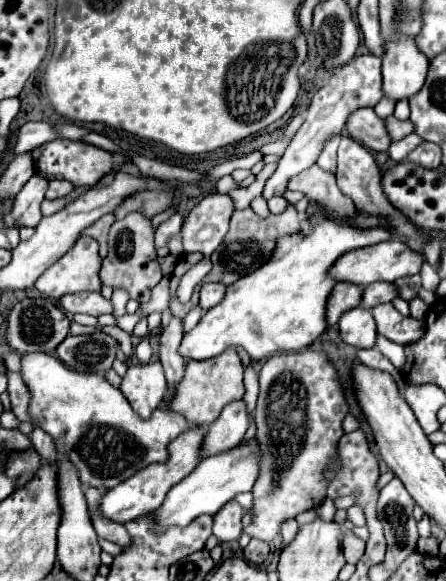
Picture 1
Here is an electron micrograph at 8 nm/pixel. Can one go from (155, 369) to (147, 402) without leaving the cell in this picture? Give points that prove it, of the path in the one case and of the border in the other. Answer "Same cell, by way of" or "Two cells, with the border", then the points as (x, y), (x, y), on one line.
Same cell, by way of (154, 386)

